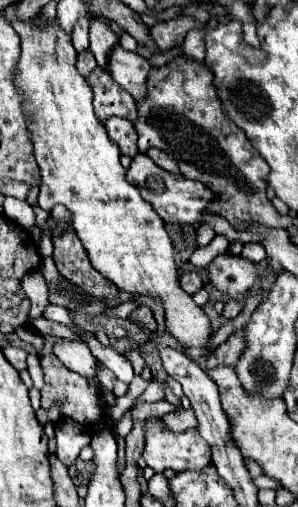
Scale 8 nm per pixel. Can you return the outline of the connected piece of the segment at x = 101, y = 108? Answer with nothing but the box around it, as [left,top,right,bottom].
[88,67,136,123]

